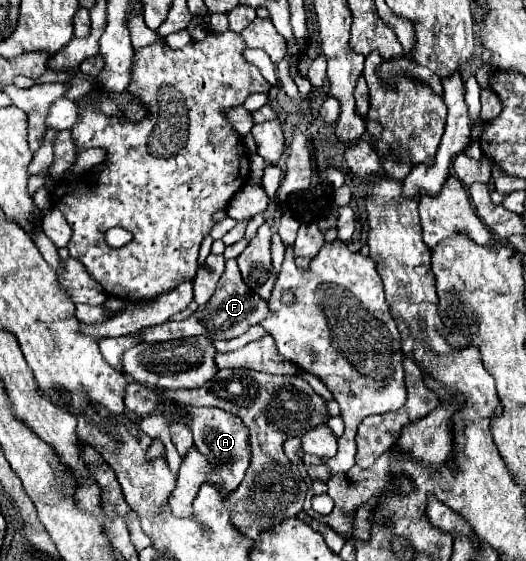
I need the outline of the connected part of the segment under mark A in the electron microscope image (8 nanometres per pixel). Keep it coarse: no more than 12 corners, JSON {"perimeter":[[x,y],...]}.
{"perimeter":[[184,406],[180,420],[236,490],[248,468],[248,432],[226,410]]}

